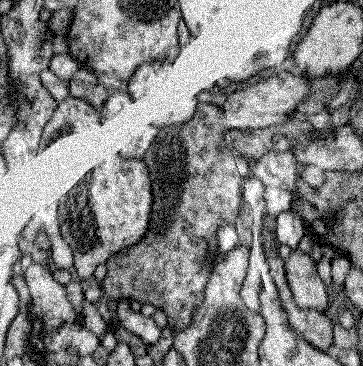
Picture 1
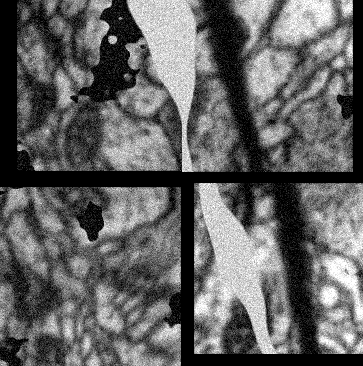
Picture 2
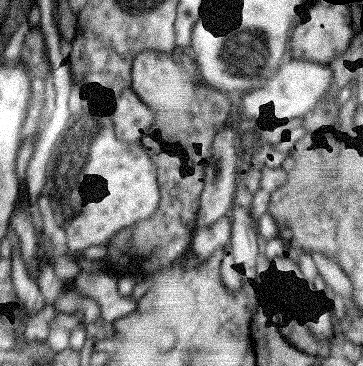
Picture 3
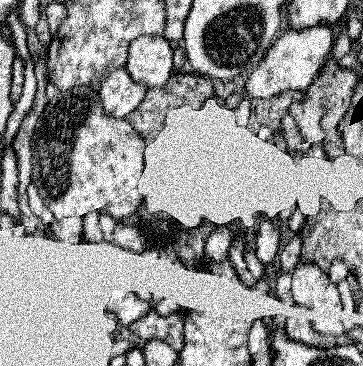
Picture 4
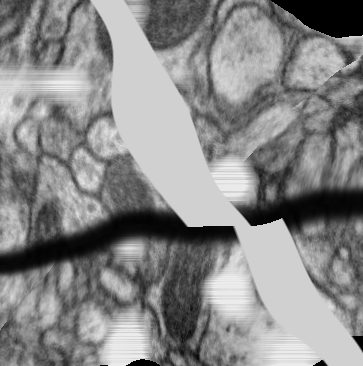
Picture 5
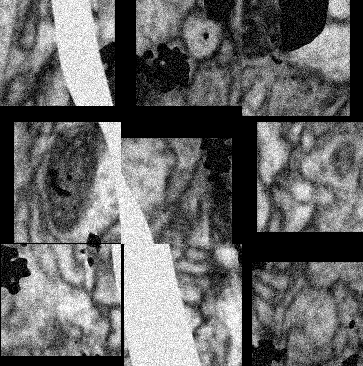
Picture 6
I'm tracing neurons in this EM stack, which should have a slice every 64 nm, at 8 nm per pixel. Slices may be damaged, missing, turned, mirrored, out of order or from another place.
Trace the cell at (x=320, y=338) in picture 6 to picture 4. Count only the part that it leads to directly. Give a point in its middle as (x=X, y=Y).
(x=314, y=289)

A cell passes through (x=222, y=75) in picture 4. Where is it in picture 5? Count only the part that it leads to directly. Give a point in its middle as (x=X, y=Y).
(x=252, y=49)

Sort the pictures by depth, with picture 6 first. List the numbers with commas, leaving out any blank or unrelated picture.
6, 4, 3, 2, 1, 5

